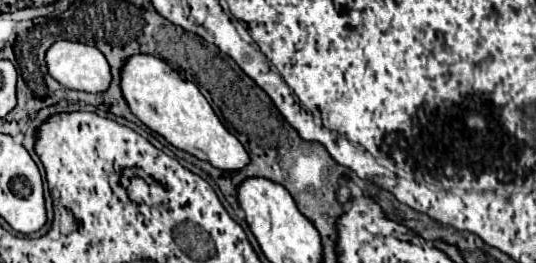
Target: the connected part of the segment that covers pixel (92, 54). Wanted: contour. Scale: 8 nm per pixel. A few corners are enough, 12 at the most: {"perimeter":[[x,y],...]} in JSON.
{"perimeter":[[56,41],[44,55],[64,87],[100,93],[110,65],[86,43]]}

